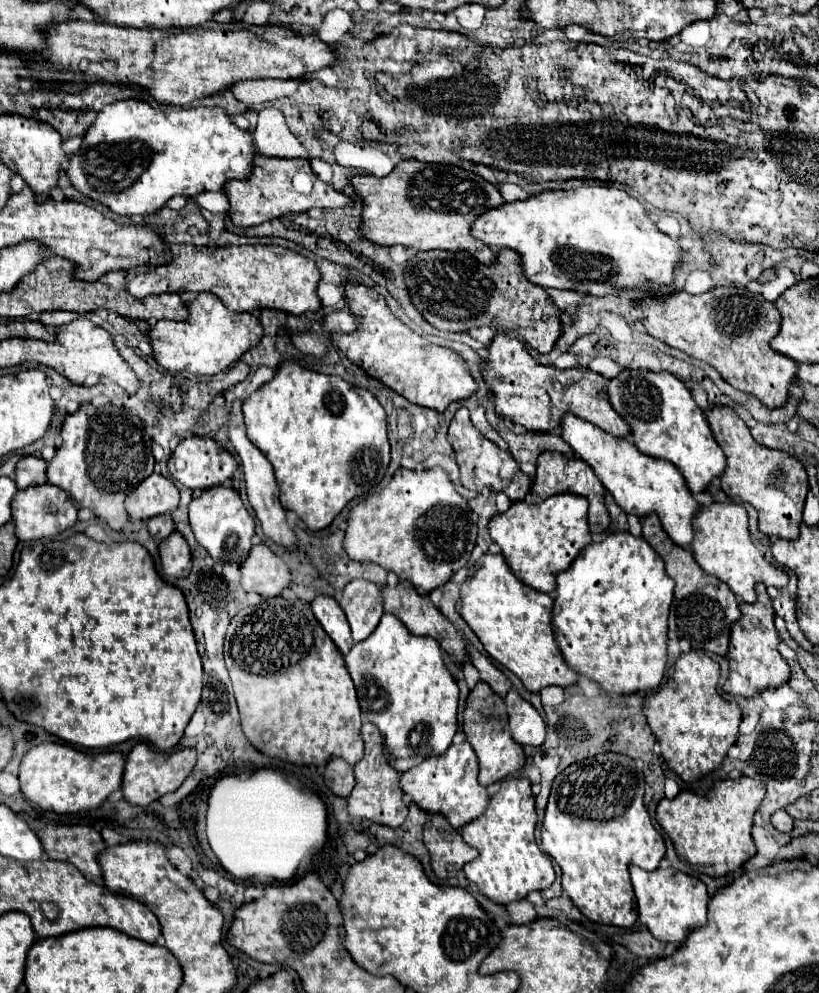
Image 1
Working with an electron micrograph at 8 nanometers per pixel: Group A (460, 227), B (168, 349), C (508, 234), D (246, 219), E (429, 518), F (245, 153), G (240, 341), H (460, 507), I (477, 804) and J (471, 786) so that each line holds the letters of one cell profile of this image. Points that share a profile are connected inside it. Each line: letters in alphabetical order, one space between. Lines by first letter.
A
B G
C
D
E H
F
I J

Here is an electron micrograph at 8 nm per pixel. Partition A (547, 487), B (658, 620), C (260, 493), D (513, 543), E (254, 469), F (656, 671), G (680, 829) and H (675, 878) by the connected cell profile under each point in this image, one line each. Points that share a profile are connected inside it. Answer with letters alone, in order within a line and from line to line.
A
B F
C E
D
G
H

